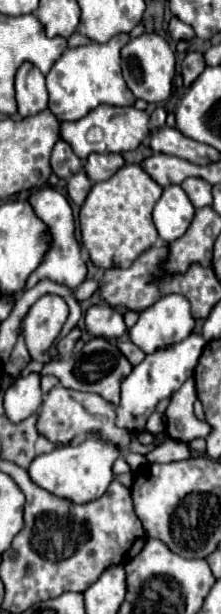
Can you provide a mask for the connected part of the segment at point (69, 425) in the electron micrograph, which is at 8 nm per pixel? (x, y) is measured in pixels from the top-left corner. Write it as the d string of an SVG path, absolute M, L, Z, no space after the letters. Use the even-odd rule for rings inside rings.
M55 385L43 399L39 419L37 419L37 429L41 435L45 435L53 443L69 443L77 435L91 433L99 435L101 439L107 439L107 443L115 443L117 447L125 449L129 445L129 439L138 436L140 433L131 433L127 429L119 429L115 425L115 409L109 401L105 401L97 393L83 393L83 391L73 391L63 385Z

